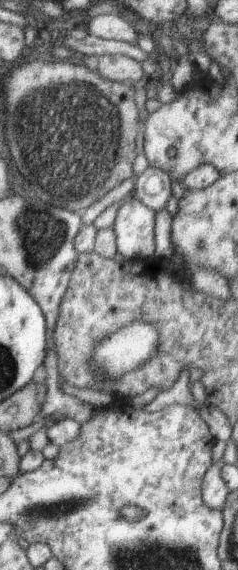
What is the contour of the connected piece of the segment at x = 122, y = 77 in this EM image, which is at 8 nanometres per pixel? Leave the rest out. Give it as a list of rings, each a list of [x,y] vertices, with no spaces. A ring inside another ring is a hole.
[[[126,55],[98,56],[97,73],[109,81],[133,82],[135,85],[142,84],[145,74],[141,63]]]

